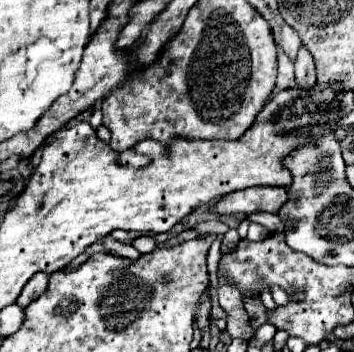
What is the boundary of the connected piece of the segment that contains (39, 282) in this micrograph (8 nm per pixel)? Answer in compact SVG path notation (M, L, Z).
M39 272L35 274L35 278L31 278L31 282L27 282L27 286L23 288L23 294L19 294L19 306L27 306L31 304L35 298L39 298L45 290L47 290L47 282L49 282L49 276L45 272Z

